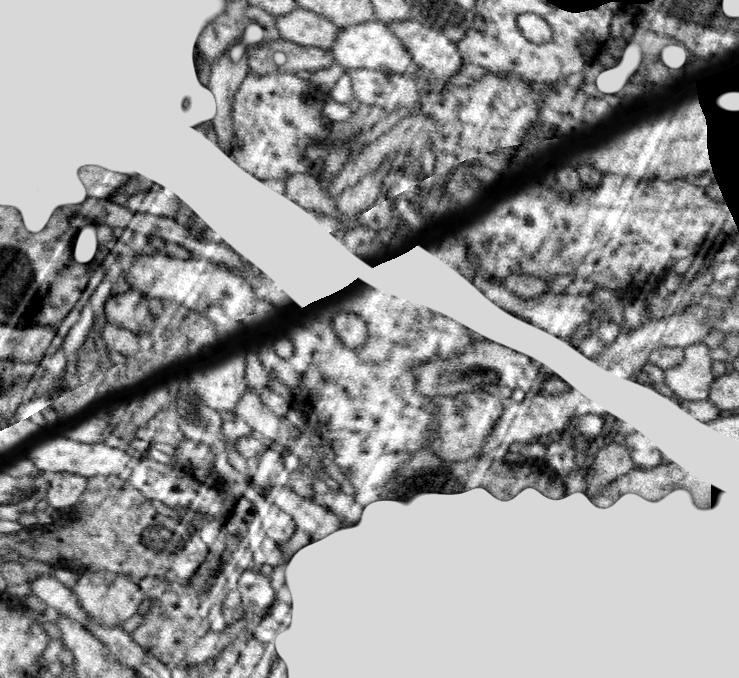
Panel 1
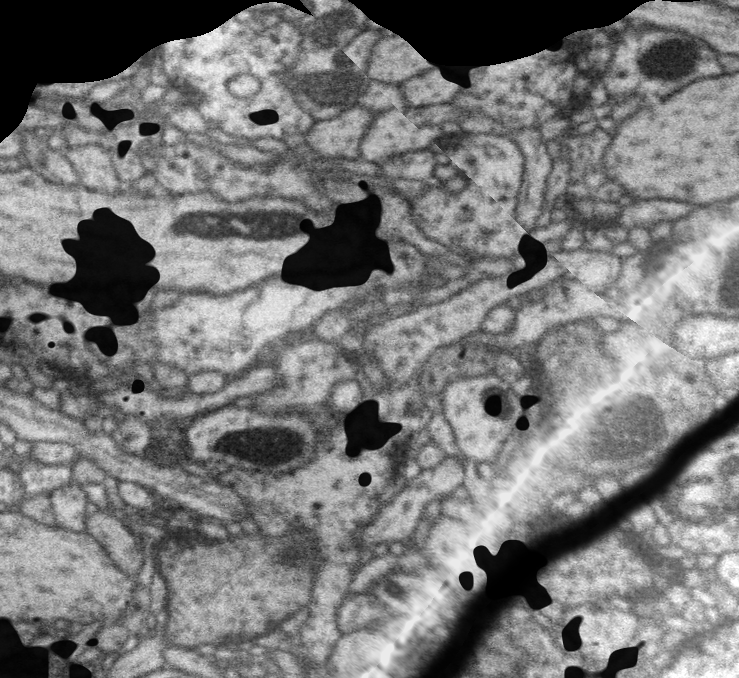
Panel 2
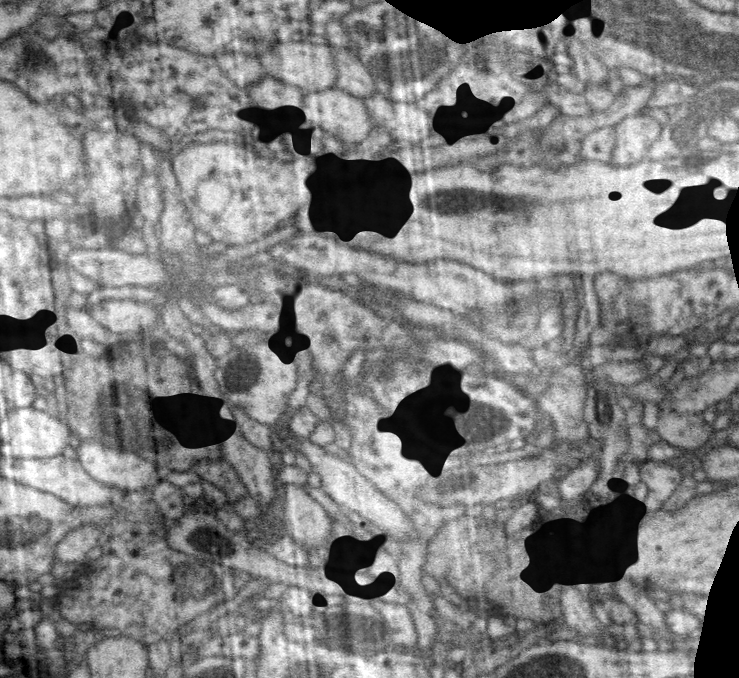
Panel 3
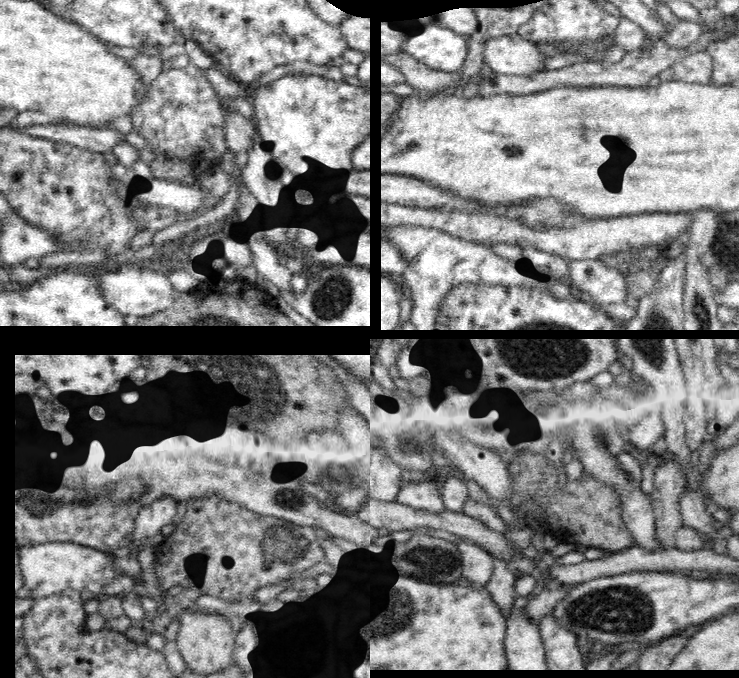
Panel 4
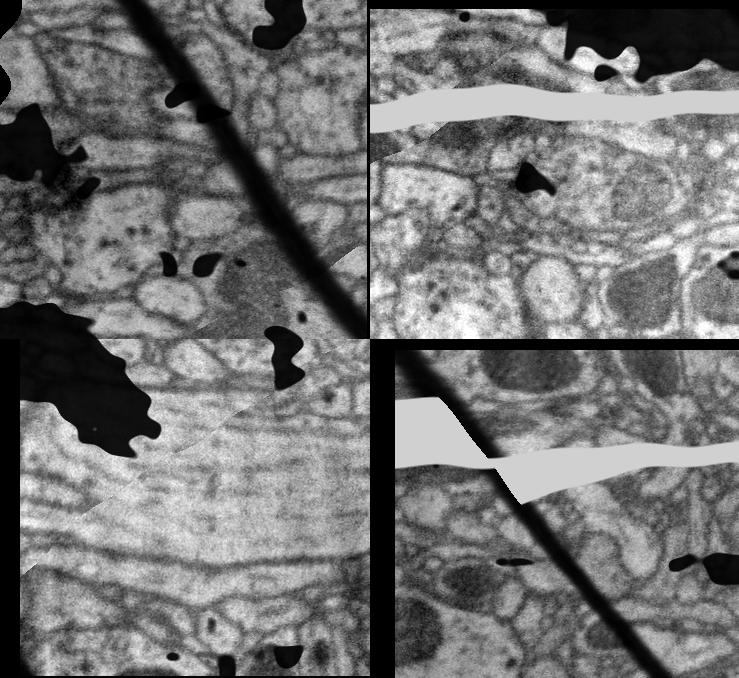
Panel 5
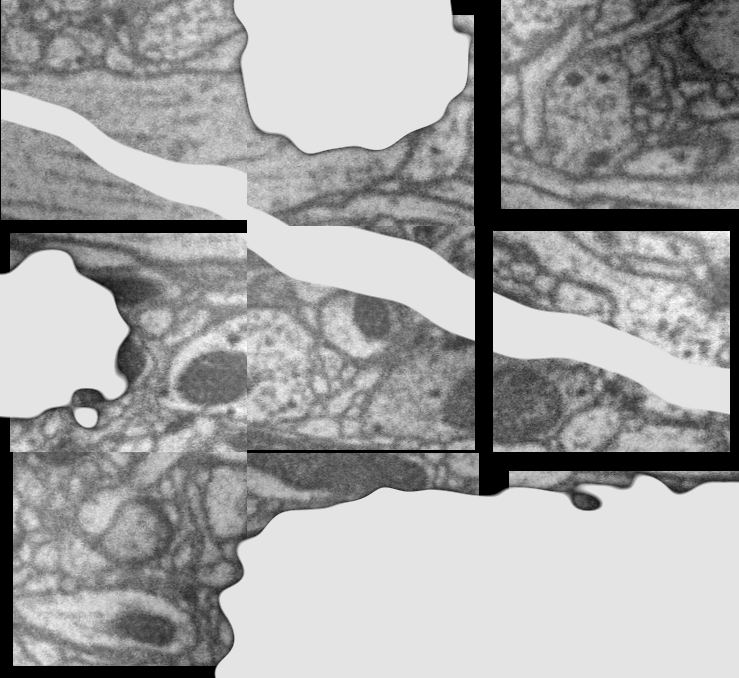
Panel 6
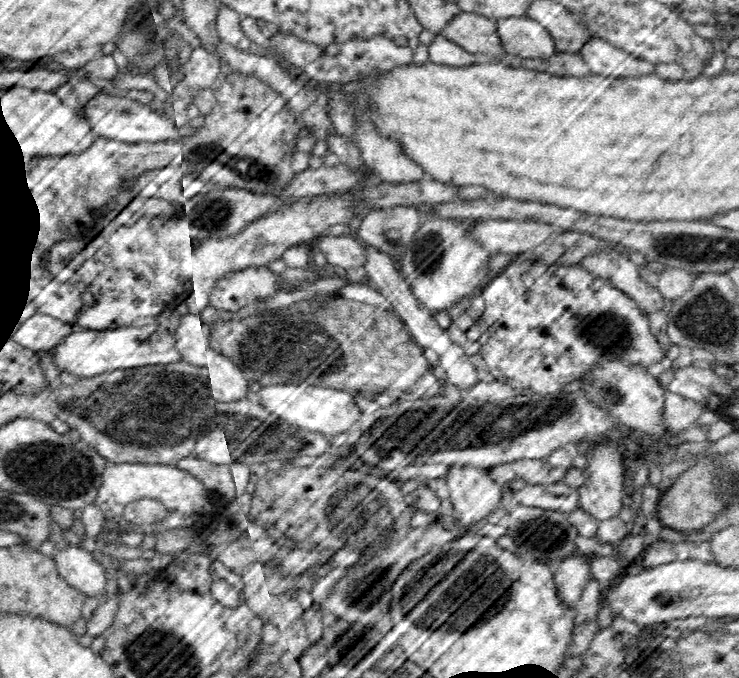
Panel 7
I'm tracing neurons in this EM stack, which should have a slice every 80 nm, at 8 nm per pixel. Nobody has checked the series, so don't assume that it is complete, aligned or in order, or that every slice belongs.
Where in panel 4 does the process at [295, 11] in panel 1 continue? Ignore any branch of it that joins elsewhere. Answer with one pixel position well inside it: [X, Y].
[360, 32]

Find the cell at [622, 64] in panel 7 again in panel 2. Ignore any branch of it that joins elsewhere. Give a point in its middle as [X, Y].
[341, 137]

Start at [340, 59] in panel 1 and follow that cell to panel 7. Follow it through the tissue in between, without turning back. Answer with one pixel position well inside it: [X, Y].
[521, 36]

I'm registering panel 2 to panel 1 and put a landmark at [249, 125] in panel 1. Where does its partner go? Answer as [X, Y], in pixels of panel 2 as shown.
[507, 179]

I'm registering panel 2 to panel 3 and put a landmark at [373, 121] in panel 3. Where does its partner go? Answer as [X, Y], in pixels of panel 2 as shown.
[351, 142]

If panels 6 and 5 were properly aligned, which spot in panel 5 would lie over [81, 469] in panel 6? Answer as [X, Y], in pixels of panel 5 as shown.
[666, 499]

